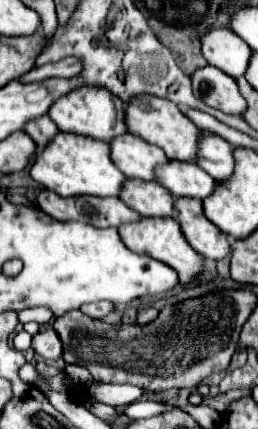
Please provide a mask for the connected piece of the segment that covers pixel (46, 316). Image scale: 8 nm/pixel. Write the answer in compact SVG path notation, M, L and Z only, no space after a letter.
M33 307L33 309L23 309L23 311L19 311L19 321L25 325L25 323L29 323L29 321L35 321L35 323L39 323L39 325L43 325L43 323L49 323L53 319L53 313L49 311L49 309L45 309L45 307Z

